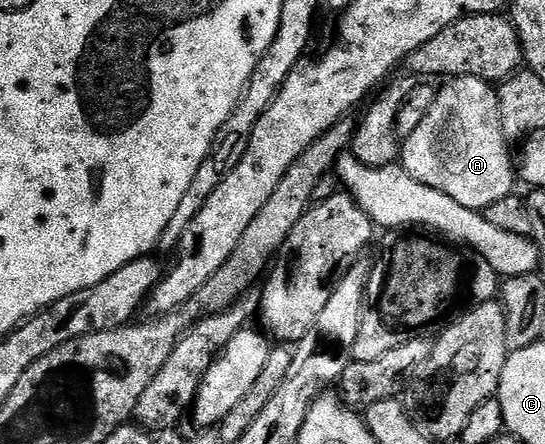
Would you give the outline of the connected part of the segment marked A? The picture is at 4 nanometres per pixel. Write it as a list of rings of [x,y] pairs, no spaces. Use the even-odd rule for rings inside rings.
[[[457,76],[445,84],[448,85],[437,91],[434,106],[430,106],[430,114],[426,114],[418,130],[414,130],[414,134],[403,141],[402,167],[418,182],[434,190],[442,190],[442,194],[454,198],[458,206],[483,210],[514,192],[514,156],[508,153],[510,144],[504,139],[496,88],[489,81],[473,76]]]

